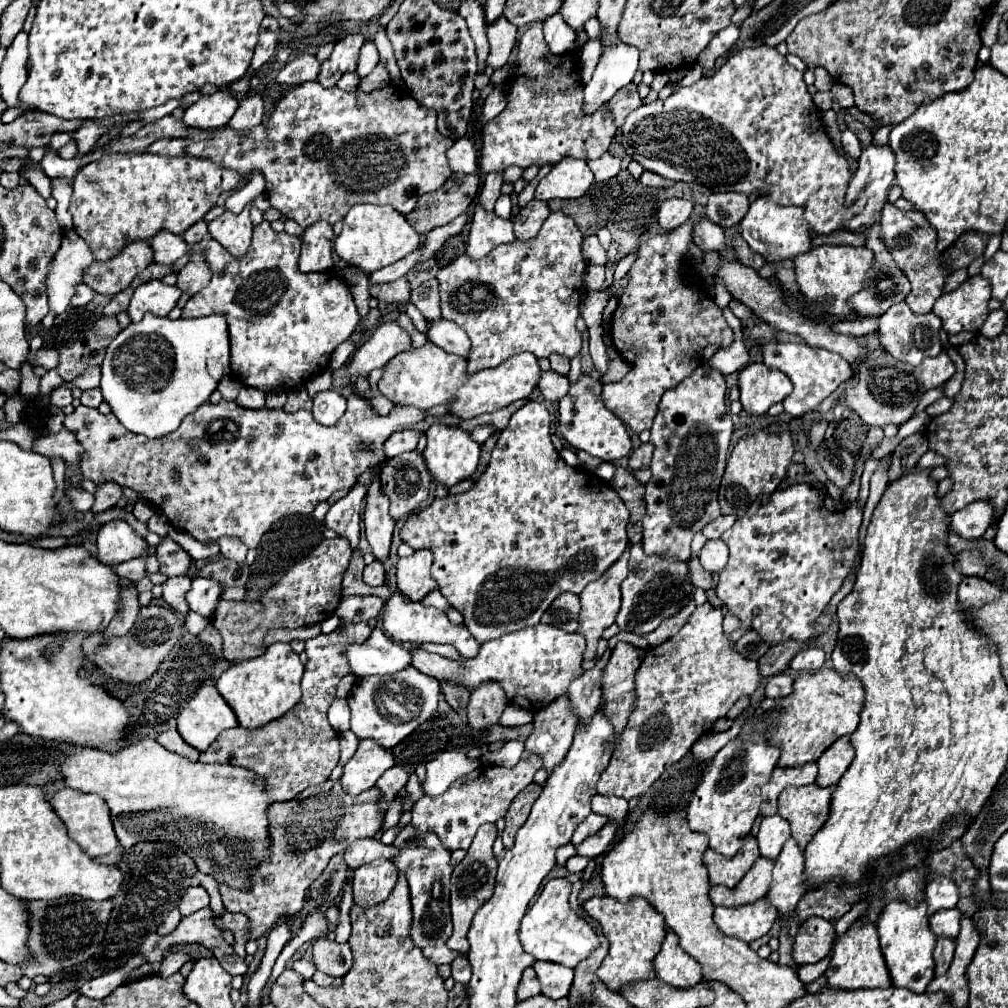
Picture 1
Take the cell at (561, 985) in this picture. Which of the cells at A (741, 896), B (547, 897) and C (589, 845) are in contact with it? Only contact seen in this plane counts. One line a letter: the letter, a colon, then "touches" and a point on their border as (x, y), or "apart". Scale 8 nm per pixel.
A: apart
B: touches (555, 963)
C: apart

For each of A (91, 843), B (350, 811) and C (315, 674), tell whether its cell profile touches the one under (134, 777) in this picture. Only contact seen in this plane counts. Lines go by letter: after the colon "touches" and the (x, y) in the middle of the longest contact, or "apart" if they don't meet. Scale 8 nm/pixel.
A: touches (106, 805)
B: touches (262, 862)
C: touches (246, 769)

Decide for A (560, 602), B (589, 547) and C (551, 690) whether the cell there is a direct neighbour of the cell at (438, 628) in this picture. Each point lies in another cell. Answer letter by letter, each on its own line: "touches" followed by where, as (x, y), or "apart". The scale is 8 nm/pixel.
A: apart
B: touches (471, 633)
C: touches (475, 655)

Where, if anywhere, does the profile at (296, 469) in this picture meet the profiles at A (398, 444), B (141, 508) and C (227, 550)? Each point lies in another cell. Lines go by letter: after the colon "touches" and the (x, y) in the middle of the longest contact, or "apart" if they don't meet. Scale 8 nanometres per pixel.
A: touches (386, 439)
B: touches (149, 503)
C: touches (236, 537)

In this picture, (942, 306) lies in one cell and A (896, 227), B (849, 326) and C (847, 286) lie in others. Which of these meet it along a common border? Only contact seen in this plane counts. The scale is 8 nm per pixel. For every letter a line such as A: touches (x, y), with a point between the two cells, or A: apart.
A: touches (935, 301)
B: apart
C: apart

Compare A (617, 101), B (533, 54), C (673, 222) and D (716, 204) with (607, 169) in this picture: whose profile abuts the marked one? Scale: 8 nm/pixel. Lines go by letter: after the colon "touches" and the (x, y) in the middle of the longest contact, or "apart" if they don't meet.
A: apart
B: touches (597, 157)
C: apart
D: apart

